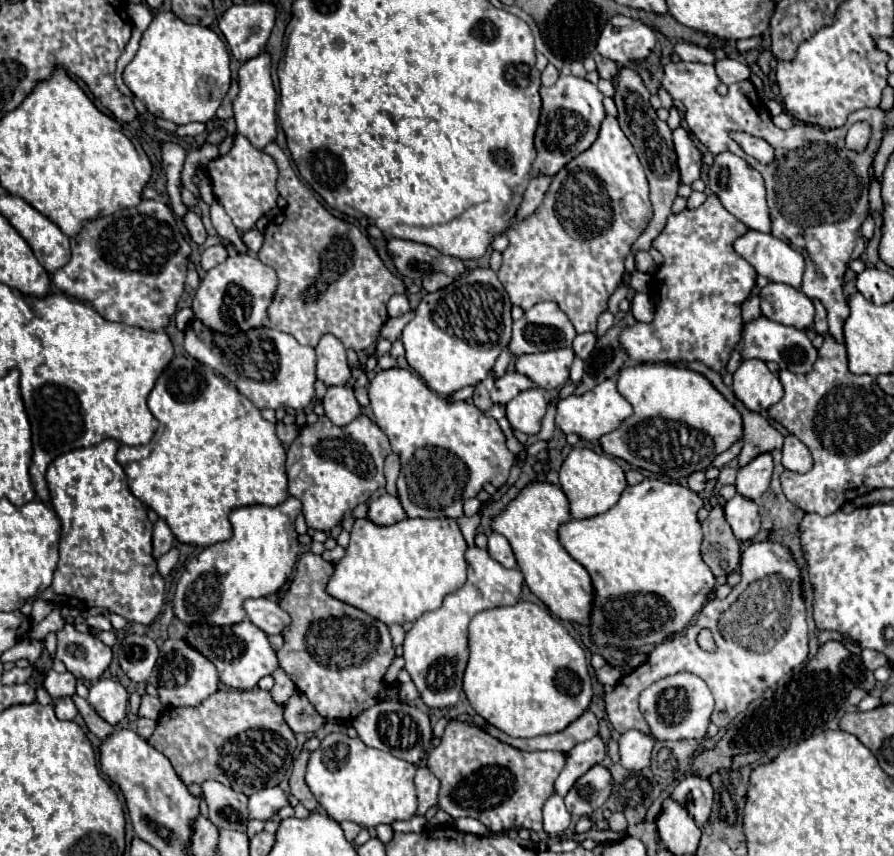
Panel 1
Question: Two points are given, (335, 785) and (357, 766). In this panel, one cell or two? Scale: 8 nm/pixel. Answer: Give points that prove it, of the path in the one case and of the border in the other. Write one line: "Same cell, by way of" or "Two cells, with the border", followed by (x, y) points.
Same cell, by way of (347, 774)

